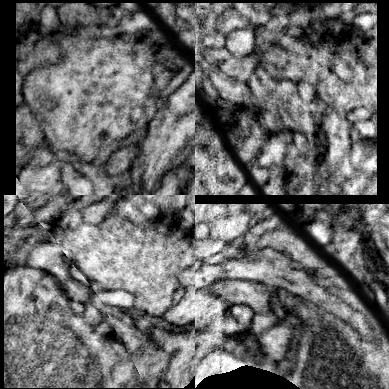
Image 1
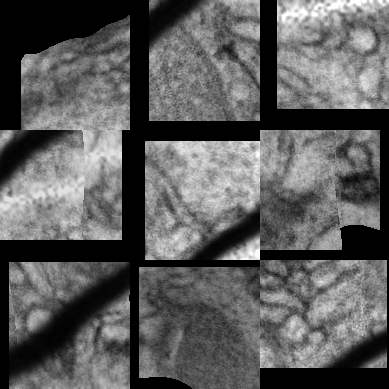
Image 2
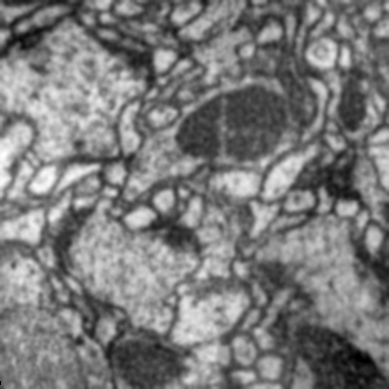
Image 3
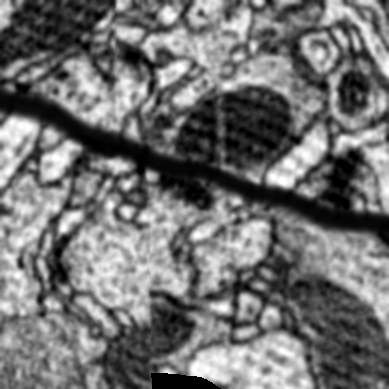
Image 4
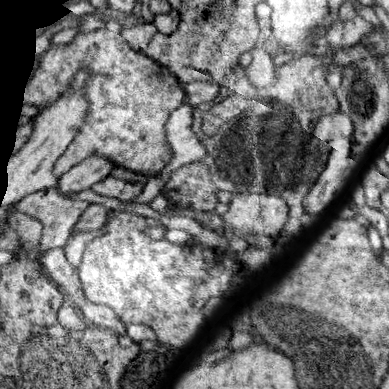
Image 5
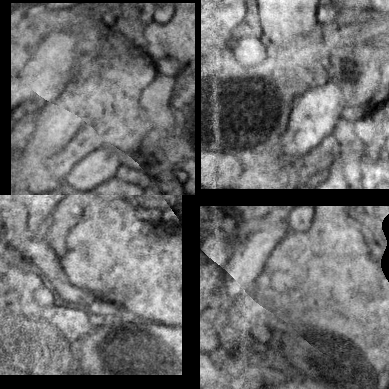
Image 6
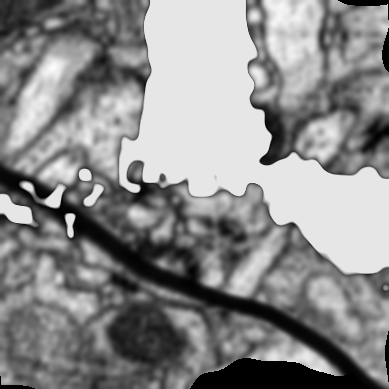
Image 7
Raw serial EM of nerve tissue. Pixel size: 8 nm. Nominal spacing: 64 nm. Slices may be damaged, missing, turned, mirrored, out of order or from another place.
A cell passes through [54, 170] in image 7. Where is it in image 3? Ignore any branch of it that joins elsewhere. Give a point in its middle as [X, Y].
[44, 181]

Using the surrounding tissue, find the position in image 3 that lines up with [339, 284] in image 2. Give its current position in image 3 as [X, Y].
[206, 14]

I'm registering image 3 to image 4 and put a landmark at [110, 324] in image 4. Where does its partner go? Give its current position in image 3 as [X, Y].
[106, 318]

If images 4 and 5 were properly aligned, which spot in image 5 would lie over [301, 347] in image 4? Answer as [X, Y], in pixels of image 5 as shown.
[280, 371]

